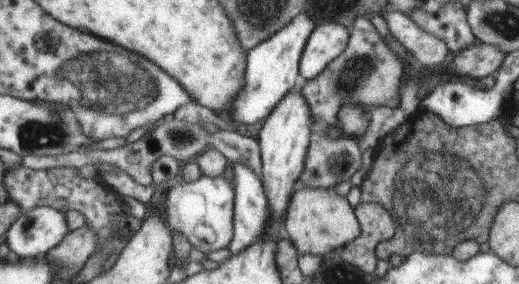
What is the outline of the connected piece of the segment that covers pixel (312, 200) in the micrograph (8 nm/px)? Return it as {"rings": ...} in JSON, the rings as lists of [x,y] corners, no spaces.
{"rings":[[[303,187],[295,190],[287,209],[285,229],[299,255],[317,254],[321,257],[353,242],[361,235],[354,208],[347,198],[338,195],[334,189],[325,188]]]}

